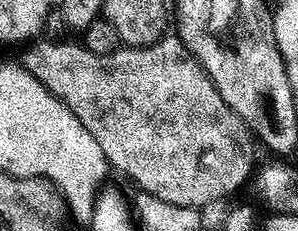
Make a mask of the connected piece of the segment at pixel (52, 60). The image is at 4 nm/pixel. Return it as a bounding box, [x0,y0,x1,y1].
[21,35,256,211]

